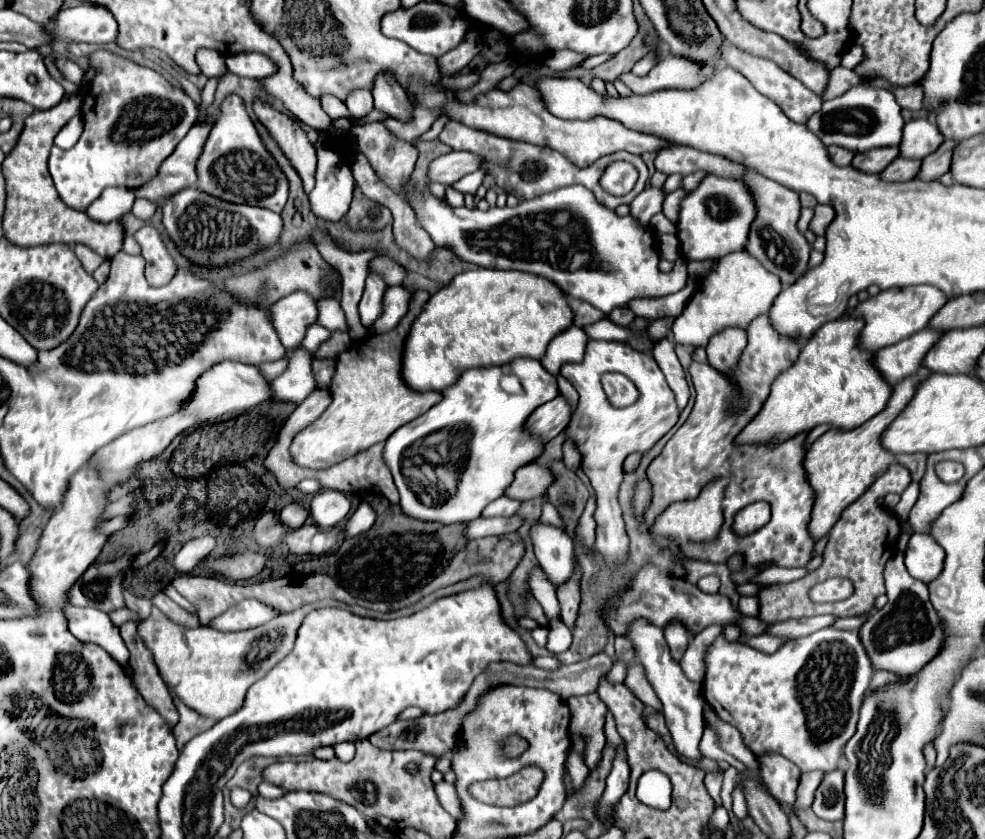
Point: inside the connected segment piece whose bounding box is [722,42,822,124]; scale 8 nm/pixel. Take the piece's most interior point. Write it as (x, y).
(791, 95)

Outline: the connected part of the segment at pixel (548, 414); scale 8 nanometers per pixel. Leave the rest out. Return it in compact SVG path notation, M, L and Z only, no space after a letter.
M558 394L554 400L542 404L528 416L524 422L524 428L532 432L532 436L538 436L542 442L552 440L558 436L570 422L570 406L562 394Z

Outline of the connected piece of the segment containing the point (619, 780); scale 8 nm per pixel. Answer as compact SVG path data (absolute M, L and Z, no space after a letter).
M624 742L616 748L616 756L612 762L612 772L606 780L606 790L604 796L598 804L598 816L604 820L606 814L612 814L612 806L620 800L620 796L626 792L628 788L628 778L630 778L630 766L626 760L626 746Z

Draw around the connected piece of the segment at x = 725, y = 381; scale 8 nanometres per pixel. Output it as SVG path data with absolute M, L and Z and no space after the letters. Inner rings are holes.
M760 314L748 324L748 346L744 348L738 364L732 368L732 376L722 374L708 364L692 362L690 376L696 388L696 404L688 420L676 430L676 434L666 442L660 456L648 466L648 476L654 488L652 506L646 514L646 524L666 508L666 504L676 500L694 498L700 492L700 486L714 476L720 476L728 470L736 470L740 480L732 486L724 504L724 528L712 544L684 544L682 550L690 558L700 558L704 562L726 562L732 554L742 552L746 564L758 566L760 562L774 562L776 566L806 566L812 554L814 540L808 534L808 520L814 502L814 492L808 488L802 470L802 442L804 436L796 436L786 444L766 450L762 446L734 446L734 436L744 428L748 420L760 410L768 398L772 380L792 366L800 354L800 342L790 336L782 336L770 322L768 314ZM764 500L772 506L772 520L760 530L740 536L732 530L734 516L744 506Z

